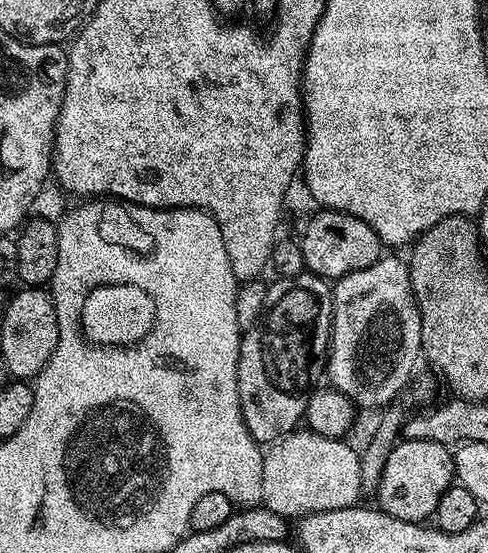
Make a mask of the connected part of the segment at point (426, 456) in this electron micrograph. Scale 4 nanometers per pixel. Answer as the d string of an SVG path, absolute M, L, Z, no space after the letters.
M403 439L385 461L377 492L378 506L401 521L422 524L434 516L441 493L445 493L445 489L452 487L455 482L455 456L448 444Z

